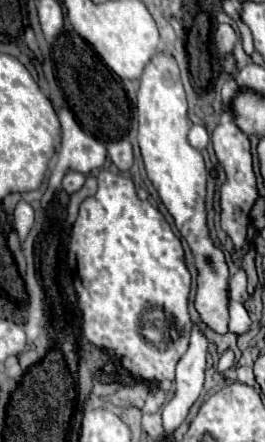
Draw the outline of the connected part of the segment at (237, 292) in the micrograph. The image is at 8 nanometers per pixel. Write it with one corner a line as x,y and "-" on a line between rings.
231,282
229,286
229,298
237,302
245,302
249,298
247,294
247,282

